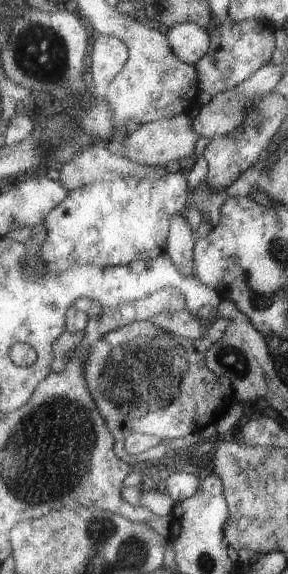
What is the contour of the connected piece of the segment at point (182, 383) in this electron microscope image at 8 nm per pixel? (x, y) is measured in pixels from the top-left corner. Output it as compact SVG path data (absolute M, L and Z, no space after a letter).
M221 317L213 324L206 338L195 341L178 336L176 333L170 334L164 328L158 328L154 322L150 322L150 319L146 319L110 332L104 338L100 338L96 344L92 344L84 372L92 396L96 398L100 412L106 417L108 428L114 433L115 448L119 457L130 464L160 462L168 454L166 444L151 448L144 454L131 455L126 450L128 436L134 433L146 433L172 440L188 436L193 432L202 433L209 424L218 423L218 420L230 410L230 404L239 401L235 382L230 377L218 374L206 363L210 349L224 338L232 323L228 317Z

